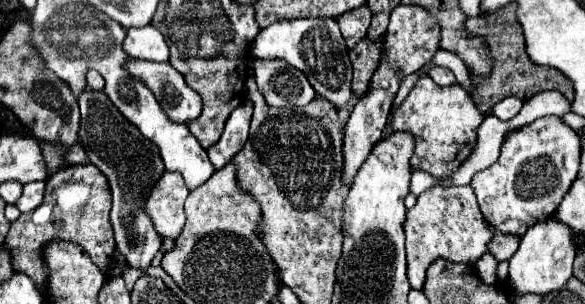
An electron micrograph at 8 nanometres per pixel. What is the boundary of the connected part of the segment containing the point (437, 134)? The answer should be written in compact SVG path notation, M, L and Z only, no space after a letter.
M420 76L400 108L392 112L390 126L392 130L406 130L414 134L416 148L410 160L412 170L422 170L438 180L446 180L472 154L476 146L476 130L482 120L482 112L478 112L472 96L468 96L460 84L442 88L434 84L430 76Z

